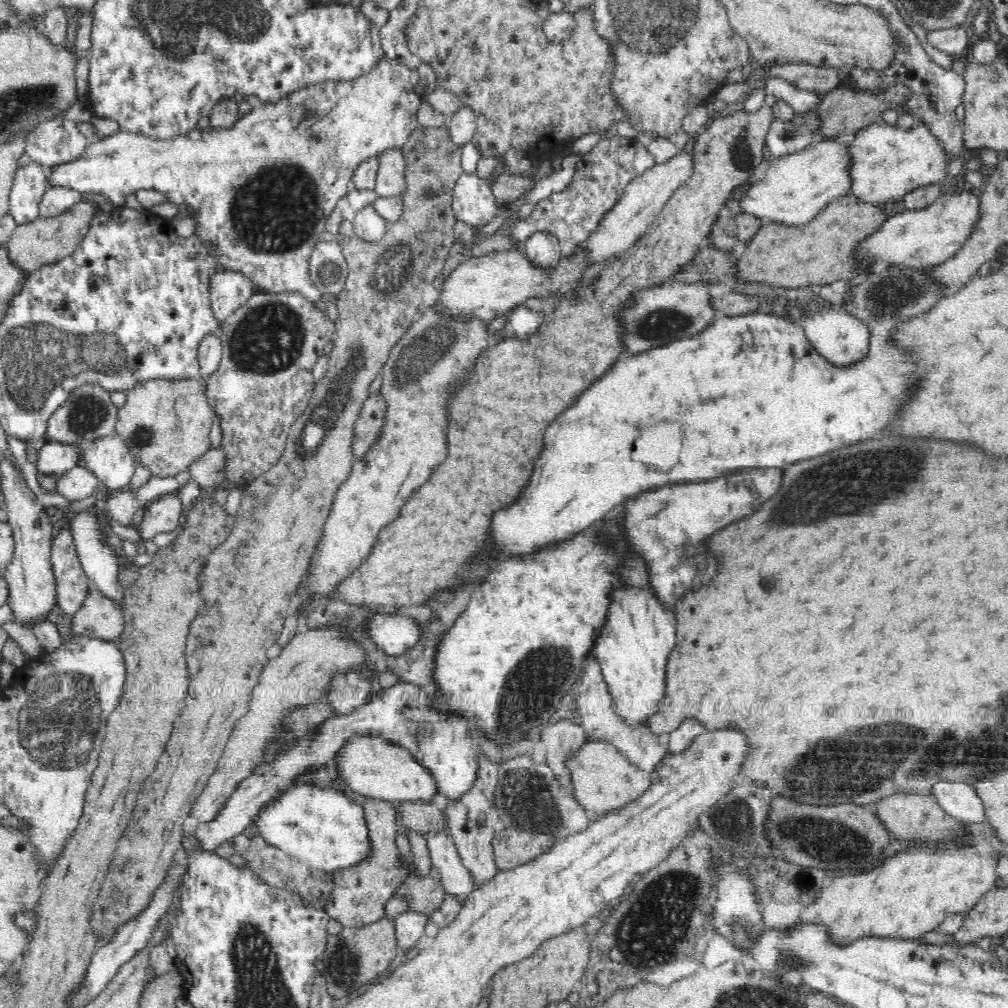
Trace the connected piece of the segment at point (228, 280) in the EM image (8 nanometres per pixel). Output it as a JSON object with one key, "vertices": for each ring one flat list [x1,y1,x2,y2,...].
{"vertices":[[222,270,210,276,209,297,213,317,216,321,226,320,237,308,246,304,256,289,250,279,230,270]]}

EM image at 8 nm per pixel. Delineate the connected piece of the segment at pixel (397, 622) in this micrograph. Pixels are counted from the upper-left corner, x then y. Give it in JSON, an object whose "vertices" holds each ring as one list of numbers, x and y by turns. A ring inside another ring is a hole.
{"vertices":[[374,614,368,622,368,637,387,655,408,650,419,637,416,619,402,614]]}

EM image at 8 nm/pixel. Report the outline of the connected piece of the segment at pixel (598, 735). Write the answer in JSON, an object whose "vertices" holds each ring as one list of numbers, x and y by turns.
{"vertices":[[596,656,588,660,582,668,582,684,579,687,579,695,575,701,575,714,577,721,584,727,589,739,612,744,620,753,626,755,630,761,638,765,641,769,652,772,655,766,659,765,659,760,667,753,659,744,659,739,652,732,633,730,627,726,616,713,614,713,614,700,609,694,606,682,604,682,601,668]]}

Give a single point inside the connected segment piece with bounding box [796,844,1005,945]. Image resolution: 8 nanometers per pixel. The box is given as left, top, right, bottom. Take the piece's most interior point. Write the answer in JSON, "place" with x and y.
{"place":[911,893]}

